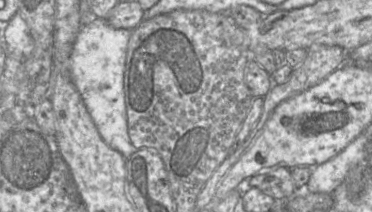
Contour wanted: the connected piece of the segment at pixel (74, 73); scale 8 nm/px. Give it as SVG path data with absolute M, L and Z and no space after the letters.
M94 18L83 25L76 37L69 59L70 79L103 141L129 159L136 152L128 134L124 73L131 30L113 28L107 20Z

